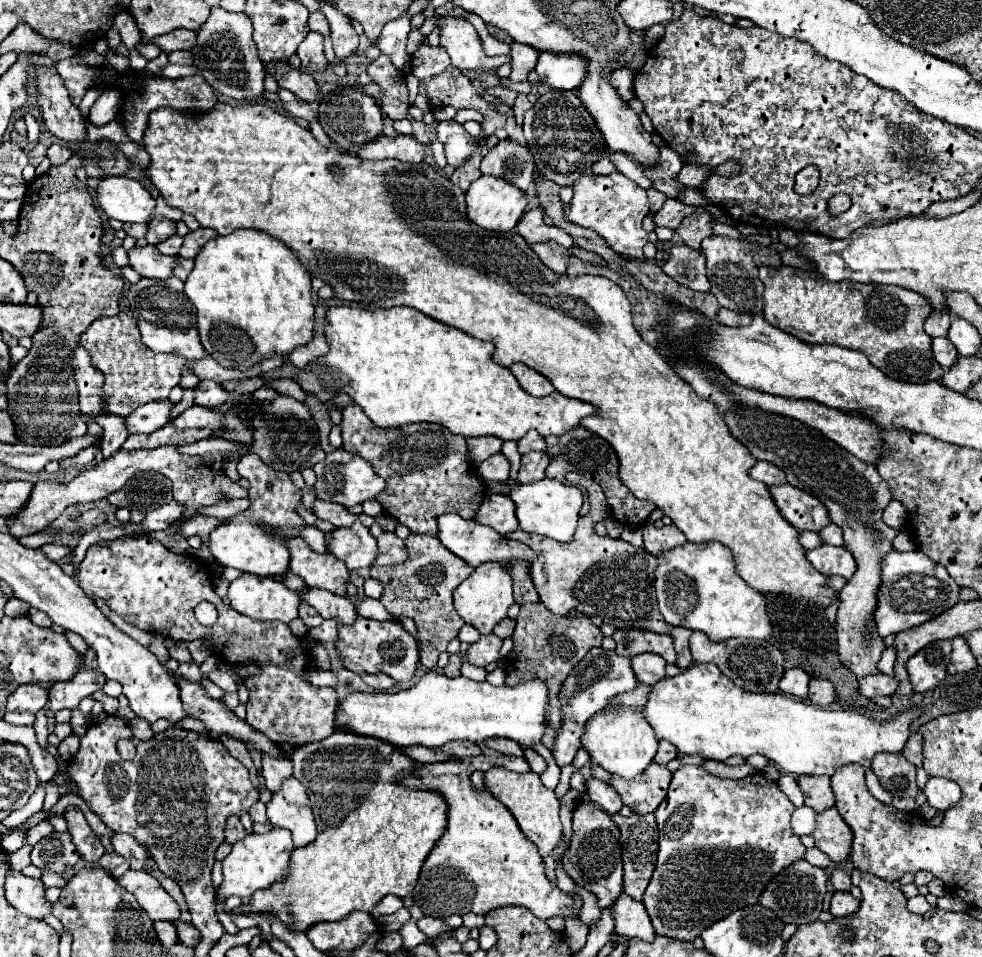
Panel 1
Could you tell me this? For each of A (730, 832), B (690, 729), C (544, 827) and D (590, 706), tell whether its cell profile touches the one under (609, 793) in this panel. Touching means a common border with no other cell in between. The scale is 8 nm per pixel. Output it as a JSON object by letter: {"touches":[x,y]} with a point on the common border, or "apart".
{"A":"apart","B":"apart","C":"apart","D":"apart"}

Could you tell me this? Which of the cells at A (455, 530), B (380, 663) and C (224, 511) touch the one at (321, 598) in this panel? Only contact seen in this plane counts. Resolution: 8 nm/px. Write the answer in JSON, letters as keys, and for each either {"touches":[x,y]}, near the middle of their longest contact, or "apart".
{"A":"apart","B":{"touches":[349,624]},"C":"apart"}

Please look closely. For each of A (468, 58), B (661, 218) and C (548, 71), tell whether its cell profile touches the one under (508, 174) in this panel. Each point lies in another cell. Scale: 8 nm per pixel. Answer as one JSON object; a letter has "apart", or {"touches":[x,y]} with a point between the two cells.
{"A":"apart","B":"apart","C":"apart"}

